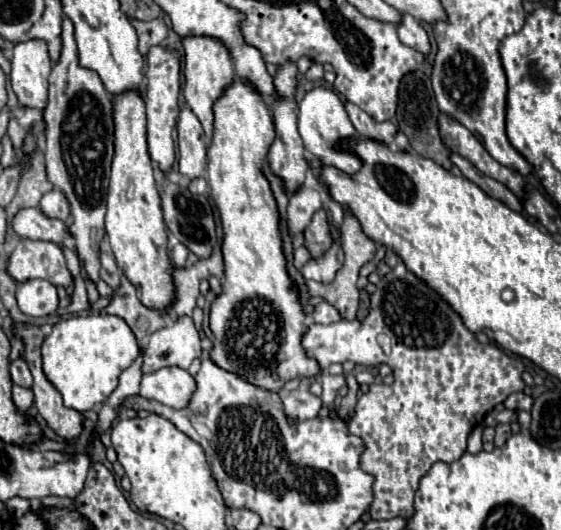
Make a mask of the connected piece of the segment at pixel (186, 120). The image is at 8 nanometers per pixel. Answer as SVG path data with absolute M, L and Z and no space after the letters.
M185 106L177 118L179 134L179 172L189 178L199 178L205 172L207 144L203 140L203 128L197 116Z

